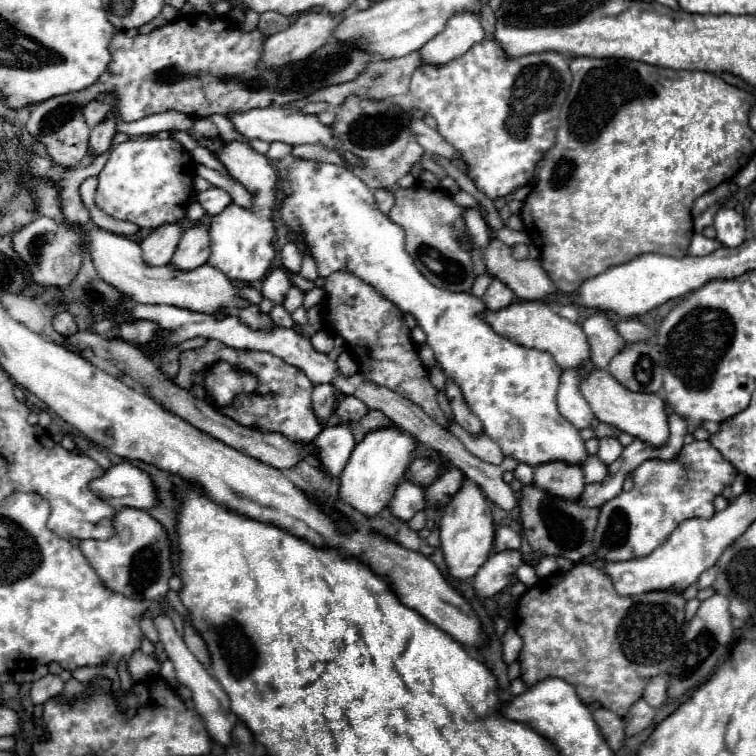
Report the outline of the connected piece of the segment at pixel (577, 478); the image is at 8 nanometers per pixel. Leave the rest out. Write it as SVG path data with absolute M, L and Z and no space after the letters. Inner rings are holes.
M550 461L538 465L534 471L534 483L564 499L578 499L586 485L582 467L564 461Z

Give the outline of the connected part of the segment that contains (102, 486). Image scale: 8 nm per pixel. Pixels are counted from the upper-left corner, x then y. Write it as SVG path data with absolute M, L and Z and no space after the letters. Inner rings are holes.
M130 461L112 465L104 475L90 481L88 489L110 507L150 509L156 505L156 493L150 477Z

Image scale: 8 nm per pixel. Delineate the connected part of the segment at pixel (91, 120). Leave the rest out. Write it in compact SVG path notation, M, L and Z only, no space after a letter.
M90 101L90 103L82 109L84 119L86 119L86 123L88 123L90 127L96 125L98 121L102 121L110 111L114 111L114 107L110 107L108 103L100 103L100 101Z

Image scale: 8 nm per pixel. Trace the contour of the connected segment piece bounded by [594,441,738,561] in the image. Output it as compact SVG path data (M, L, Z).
M694 441L690 445L684 445L680 455L662 461L662 459L650 459L644 461L634 473L634 487L628 493L620 493L600 509L600 523L596 527L596 555L606 561L628 561L628 559L640 559L650 555L656 547L660 547L670 533L686 519L702 517L708 519L714 515L714 497L722 493L726 485L730 485L736 477L736 469L732 463L728 463L712 445L710 441Z

